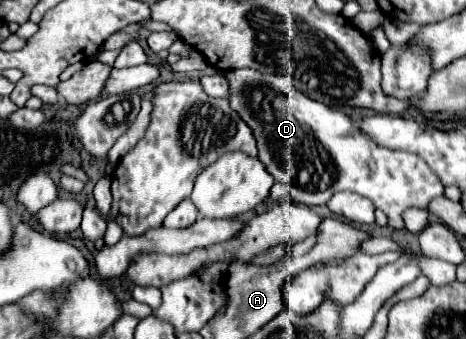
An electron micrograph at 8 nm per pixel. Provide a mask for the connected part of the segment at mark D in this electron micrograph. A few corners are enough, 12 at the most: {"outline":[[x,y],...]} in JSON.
{"outline":[[228,71],[230,105],[296,203],[352,191],[400,229],[442,195],[286,77]]}

